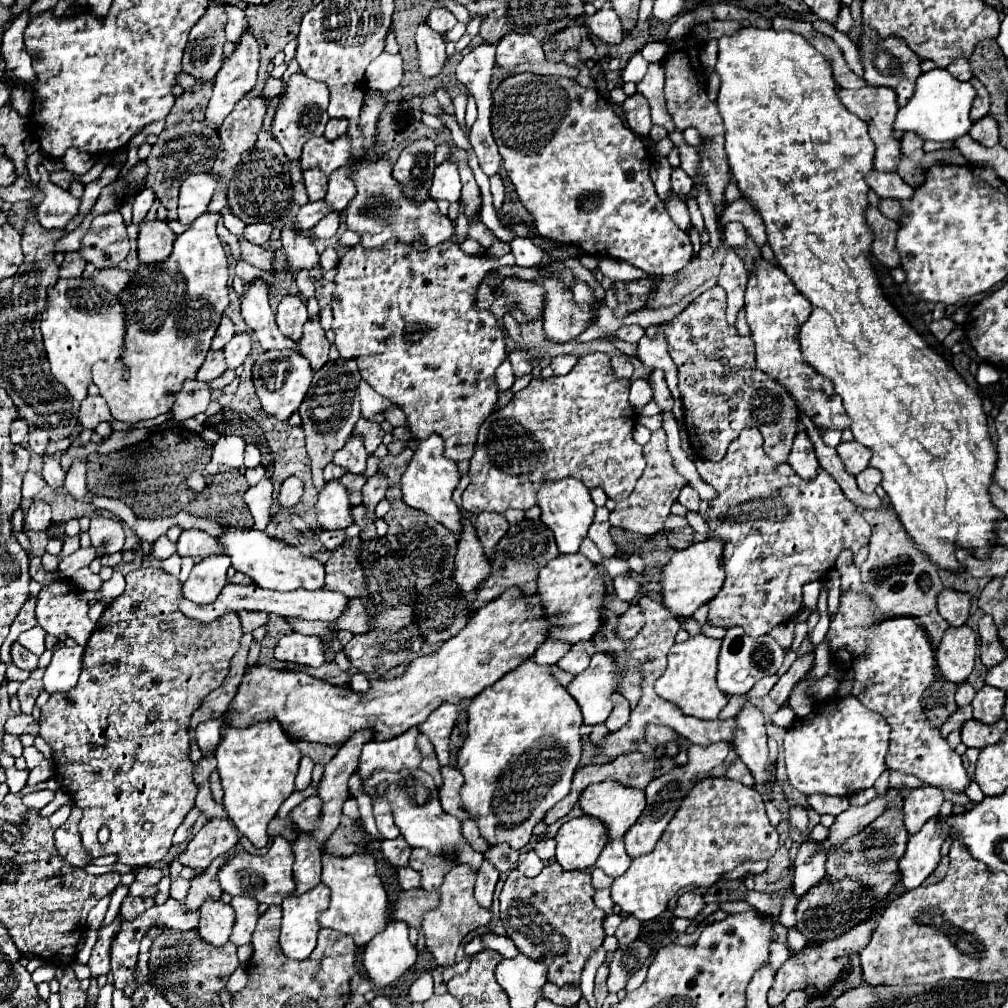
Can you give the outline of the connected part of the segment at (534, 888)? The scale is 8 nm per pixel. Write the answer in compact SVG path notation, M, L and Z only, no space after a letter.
M556 861L548 863L534 879L512 869L500 893L500 921L508 937L520 953L544 963L548 981L558 987L580 985L580 975L588 957L600 949L606 937L602 929L604 917L606 913L594 905L590 873L564 871Z

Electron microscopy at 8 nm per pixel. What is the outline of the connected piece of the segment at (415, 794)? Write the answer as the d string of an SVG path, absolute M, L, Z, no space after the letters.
M402 769L398 773L388 773L388 771L380 773L378 771L378 773L374 773L374 777L370 777L366 781L366 785L362 785L362 789L368 795L372 795L376 785L382 783L382 781L390 783L386 799L390 801L390 807L392 807L392 813L394 813L394 823L400 827L400 835L408 841L410 847L422 847L432 855L450 857L458 865L470 865L470 869L474 873L478 873L478 869L484 861L484 855L474 851L466 843L466 839L460 833L460 821L454 815L444 813L444 809L440 807L436 783L428 773L424 773L422 769L414 769L414 771Z

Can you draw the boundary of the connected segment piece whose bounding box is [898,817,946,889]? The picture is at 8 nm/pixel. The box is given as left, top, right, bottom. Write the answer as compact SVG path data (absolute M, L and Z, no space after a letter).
M940 817L926 821L926 825L908 839L906 853L900 859L902 883L906 889L920 887L920 883L936 869L940 863L940 847L946 841L946 835L940 831Z

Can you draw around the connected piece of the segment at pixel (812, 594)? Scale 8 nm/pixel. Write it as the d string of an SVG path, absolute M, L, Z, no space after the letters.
M812 581L804 587L804 605L808 609L816 609L816 601L818 601L818 593L820 593L820 583L818 581Z

